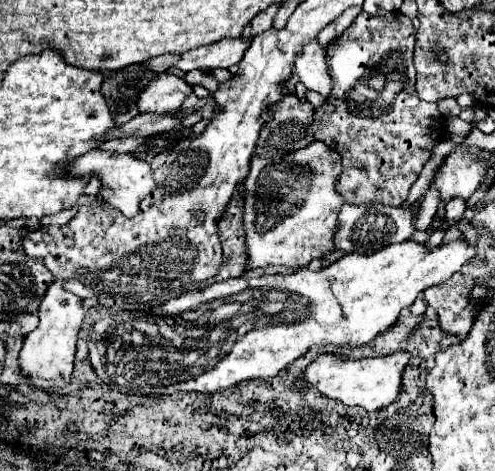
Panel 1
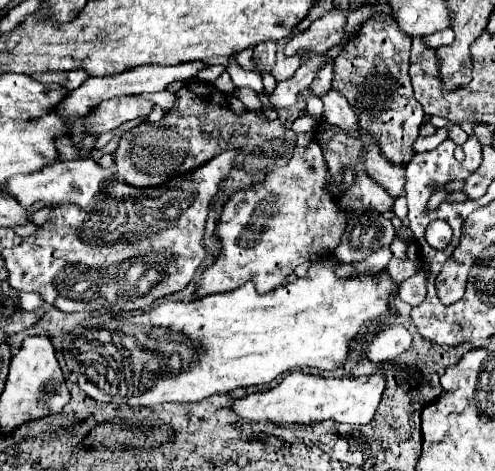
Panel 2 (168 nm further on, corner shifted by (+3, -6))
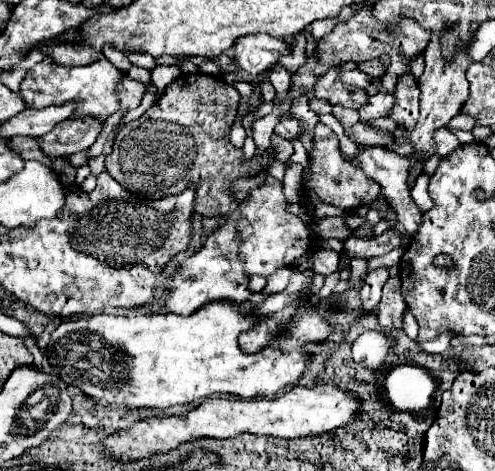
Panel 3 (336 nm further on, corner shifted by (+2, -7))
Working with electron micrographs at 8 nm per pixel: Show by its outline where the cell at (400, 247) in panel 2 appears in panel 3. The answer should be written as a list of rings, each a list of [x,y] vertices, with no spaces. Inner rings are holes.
[[[376,268],[370,272],[364,280],[364,286],[360,288],[360,312],[362,314],[372,314],[380,302],[382,296],[382,286],[388,280],[388,268]]]

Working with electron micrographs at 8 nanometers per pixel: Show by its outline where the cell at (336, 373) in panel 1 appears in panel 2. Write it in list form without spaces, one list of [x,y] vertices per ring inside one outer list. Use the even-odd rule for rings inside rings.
[[[293,371],[279,385],[269,391],[257,391],[239,399],[233,409],[247,421],[271,423],[305,423],[331,419],[337,423],[365,425],[371,423],[385,389],[385,375],[375,373],[369,377],[321,377],[303,371]]]

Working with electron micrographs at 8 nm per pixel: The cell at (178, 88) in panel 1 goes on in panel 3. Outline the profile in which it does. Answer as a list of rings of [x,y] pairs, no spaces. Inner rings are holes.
[[[94,118],[64,120],[56,124],[48,134],[36,138],[36,142],[48,158],[68,158],[74,152],[88,150],[96,142],[100,130],[102,124]]]

